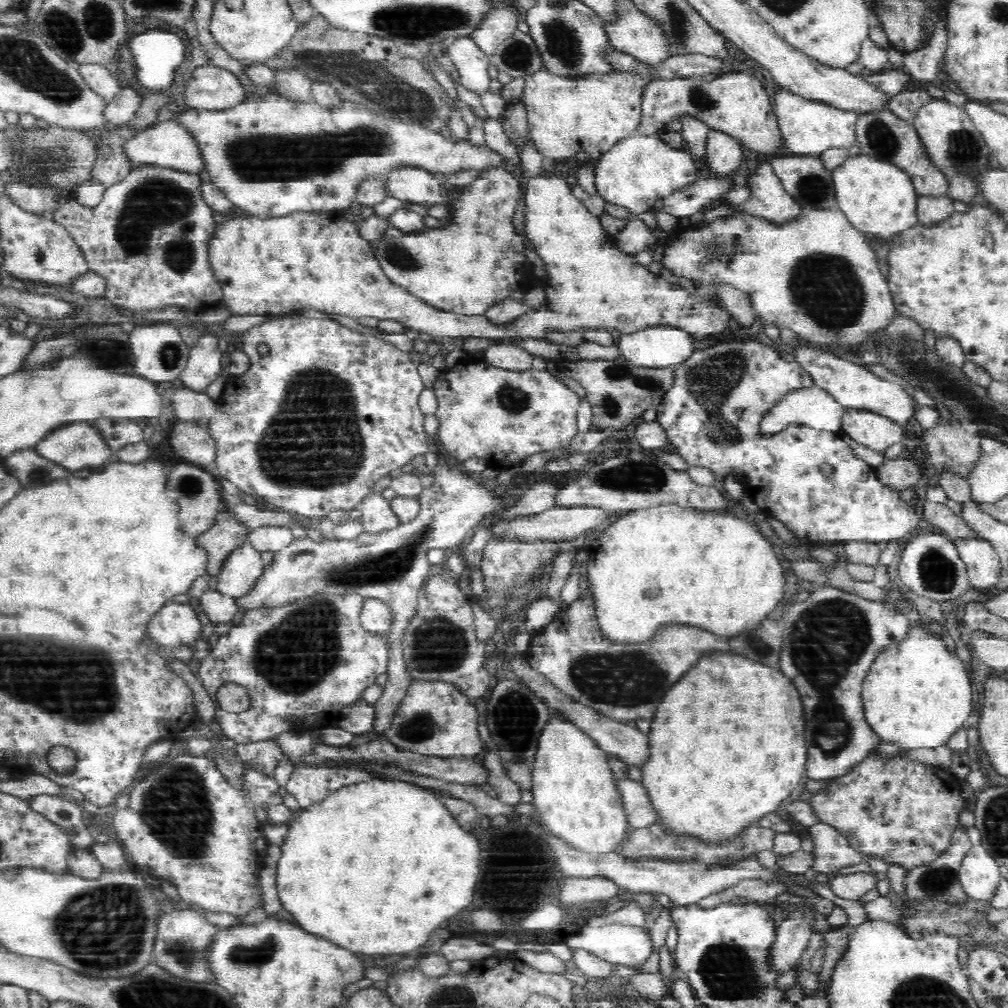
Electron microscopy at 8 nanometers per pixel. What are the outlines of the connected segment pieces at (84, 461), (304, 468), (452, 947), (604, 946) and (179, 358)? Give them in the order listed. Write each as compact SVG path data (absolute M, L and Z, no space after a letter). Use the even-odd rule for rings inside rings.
M90 422L64 425L47 434L35 448L48 460L54 460L68 470L94 468L116 458L99 427Z
M282 316L268 321L244 334L244 352L252 362L251 368L242 376L231 376L225 384L223 393L217 400L217 411L210 418L212 434L218 443L216 458L209 470L217 478L224 478L246 496L262 496L277 505L280 511L288 511L308 518L324 518L332 510L354 510L366 498L366 494L392 470L401 468L419 454L429 452L428 437L424 431L424 412L418 405L418 396L427 388L412 364L409 352L402 352L390 344L375 338L359 334L329 319L311 320L302 316Z
M456 934L448 938L441 947L437 948L437 951L451 962L455 960L473 960L477 963L486 957L495 956L494 946L468 940L464 936L456 937Z
M586 925L566 944L573 950L582 949L597 959L620 966L640 966L649 960L652 943L645 928L607 925Z
M156 323L137 326L130 334L130 348L135 358L135 372L154 382L170 382L183 375L190 358L191 348L182 340L179 324Z

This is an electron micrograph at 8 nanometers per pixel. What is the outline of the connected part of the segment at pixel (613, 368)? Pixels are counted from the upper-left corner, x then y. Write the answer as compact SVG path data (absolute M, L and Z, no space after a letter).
M625 359L619 361L569 361L574 368L565 373L568 378L578 381L586 390L585 397L592 405L592 426L596 428L625 428L636 418L640 418L646 410L660 406L664 395L674 386L676 367L664 369L648 369L633 367Z

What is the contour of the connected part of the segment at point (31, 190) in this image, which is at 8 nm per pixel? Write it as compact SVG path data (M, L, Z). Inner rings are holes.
M20 182L6 184L5 190L6 196L20 205L20 208L28 209L28 212L38 215L42 215L48 204L52 204L52 196L54 196L52 189L42 189Z

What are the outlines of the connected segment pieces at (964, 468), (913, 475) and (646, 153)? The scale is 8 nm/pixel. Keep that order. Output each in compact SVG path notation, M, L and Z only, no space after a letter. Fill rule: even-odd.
M942 419L938 428L923 431L922 436L929 452L928 467L931 467L934 473L949 468L954 472L959 472L964 477L968 476L968 472L970 472L970 468L972 468L972 464L974 464L974 460L978 456L979 443L983 433L967 433L965 428L962 428L962 423L962 421L959 423L954 421L954 424L952 424Z
M886 459L876 469L880 482L894 490L902 491L912 488L922 480L922 473L926 468L921 462L909 459Z
M631 134L602 156L595 168L597 194L605 201L629 208L634 215L652 209L654 202L691 185L703 175L701 165L684 148L670 147L658 135Z

